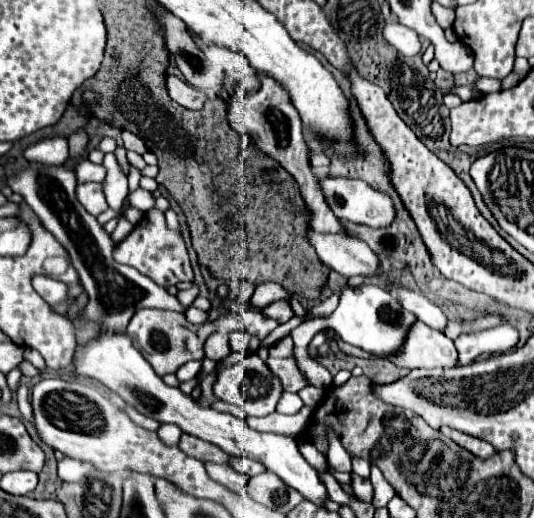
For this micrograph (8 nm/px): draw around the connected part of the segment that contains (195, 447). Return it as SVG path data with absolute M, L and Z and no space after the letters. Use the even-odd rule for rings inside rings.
M183 433L181 435L181 441L179 441L179 449L185 453L185 455L191 455L199 461L215 461L215 463L227 463L231 459L231 455L227 455L223 449L211 445L209 441L201 441L199 437L193 437L193 435L187 435Z

